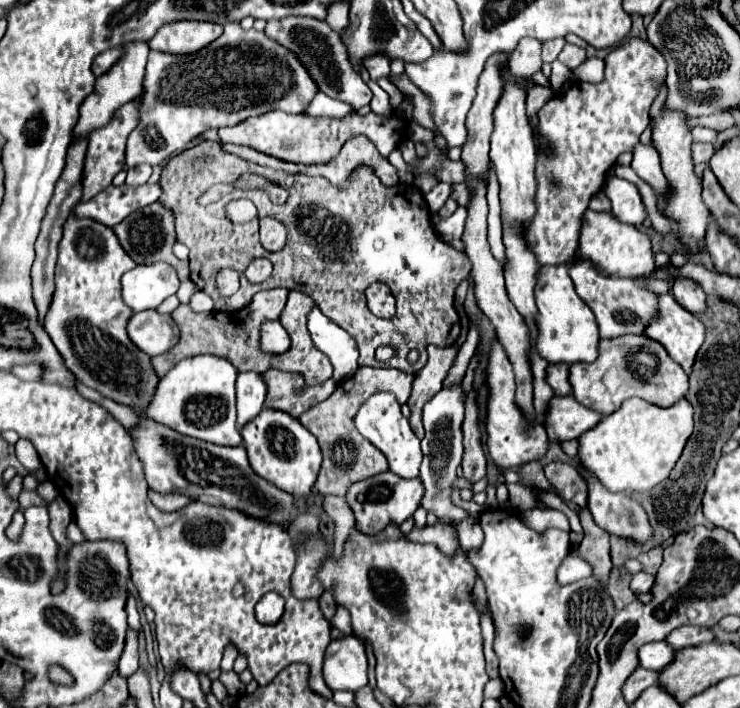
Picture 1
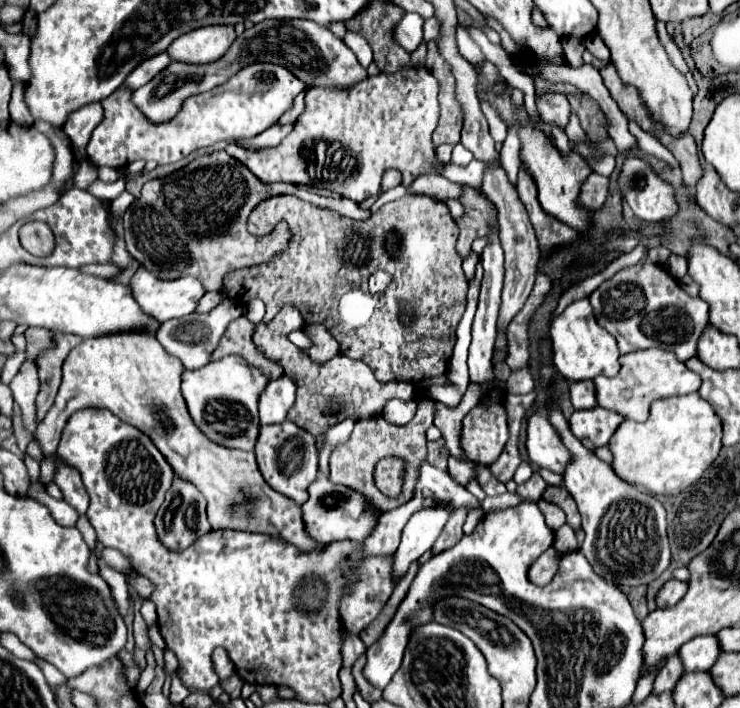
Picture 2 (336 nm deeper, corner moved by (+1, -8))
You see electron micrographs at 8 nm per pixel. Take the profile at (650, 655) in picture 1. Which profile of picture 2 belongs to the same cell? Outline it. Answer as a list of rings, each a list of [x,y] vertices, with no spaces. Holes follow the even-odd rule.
[[[701,635],[685,643],[679,649],[679,655],[683,659],[685,671],[709,671],[721,655],[721,647],[715,635]]]

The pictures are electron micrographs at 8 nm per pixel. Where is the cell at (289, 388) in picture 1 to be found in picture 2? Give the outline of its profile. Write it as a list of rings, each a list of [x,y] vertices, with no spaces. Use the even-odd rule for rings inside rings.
[[[285,305],[271,323],[257,325],[253,341],[265,357],[277,361],[285,369],[285,375],[289,375],[295,381],[297,401],[293,409],[289,411],[289,419],[297,423],[299,427],[303,427],[305,431],[309,431],[311,435],[325,433],[329,427],[341,423],[347,417],[353,417],[357,421],[357,419],[381,415],[387,399],[393,399],[393,397],[403,401],[413,399],[415,387],[411,383],[403,383],[403,381],[379,383],[373,371],[365,363],[353,361],[345,355],[335,355],[325,365],[313,363],[297,345],[289,341],[289,333],[303,327],[305,327],[305,319],[301,311],[293,305]]]

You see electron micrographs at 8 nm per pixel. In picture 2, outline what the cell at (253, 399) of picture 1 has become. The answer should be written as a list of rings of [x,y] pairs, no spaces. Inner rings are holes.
[[[287,375],[269,381],[265,387],[261,399],[259,399],[259,415],[261,415],[261,425],[271,425],[271,423],[281,423],[287,419],[289,409],[295,403],[295,383]]]

